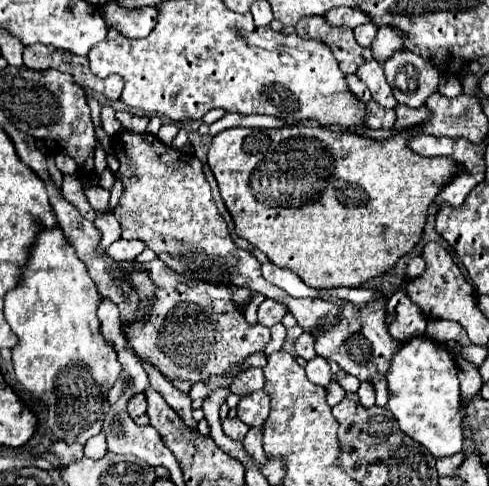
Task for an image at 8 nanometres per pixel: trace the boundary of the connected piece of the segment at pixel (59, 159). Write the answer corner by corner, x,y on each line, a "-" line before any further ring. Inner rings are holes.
58,153
58,155
56,155
56,167
58,167
64,175
76,173
76,161
74,161
72,157
64,155
64,153

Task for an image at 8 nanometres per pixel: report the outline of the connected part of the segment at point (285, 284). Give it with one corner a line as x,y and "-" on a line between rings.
270,261
262,265
262,273
264,273
264,277
266,277
272,285
284,289
284,291
286,291
288,295
292,295
292,297
316,297
316,299
328,299
328,289
322,289
322,291
312,289
312,287
308,287
294,271
280,269
280,267
276,267
276,265
270,263

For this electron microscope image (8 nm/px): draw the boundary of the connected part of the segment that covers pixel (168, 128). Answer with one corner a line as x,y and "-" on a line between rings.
164,123
164,125
160,127
160,131
158,131
158,137
160,137
160,141
164,141
166,145
170,145
172,139
176,137
176,133
178,133
178,125
174,125
174,123

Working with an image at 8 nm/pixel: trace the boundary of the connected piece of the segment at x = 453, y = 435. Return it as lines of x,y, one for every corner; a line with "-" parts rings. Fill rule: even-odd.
414,337
400,347
388,371
388,409
400,423
404,435
424,445
436,459
452,457
462,451
460,423
460,385
452,355
428,337

